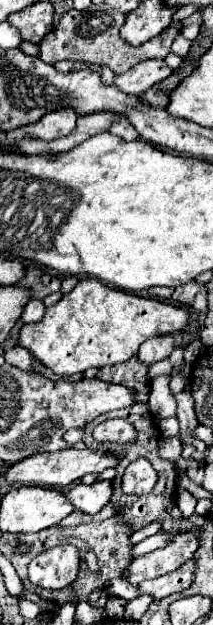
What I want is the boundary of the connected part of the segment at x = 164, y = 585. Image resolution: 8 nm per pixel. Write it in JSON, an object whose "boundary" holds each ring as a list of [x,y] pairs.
{"boundary":[[[191,560],[185,562],[183,566],[179,566],[175,572],[169,572],[159,578],[153,578],[145,584],[139,584],[139,590],[141,590],[141,594],[147,594],[147,596],[153,596],[155,600],[159,600],[159,598],[165,598],[169,594],[189,588],[189,582],[193,582],[193,562]]]}

